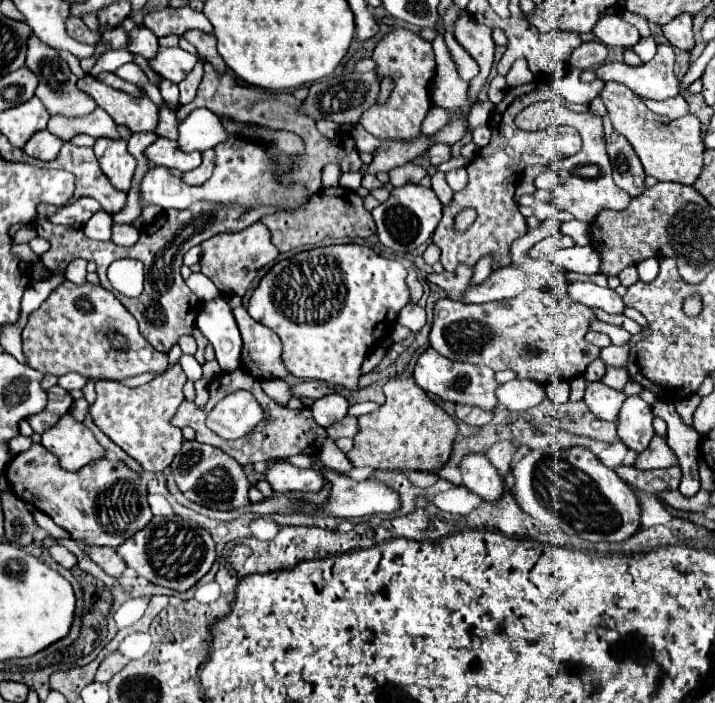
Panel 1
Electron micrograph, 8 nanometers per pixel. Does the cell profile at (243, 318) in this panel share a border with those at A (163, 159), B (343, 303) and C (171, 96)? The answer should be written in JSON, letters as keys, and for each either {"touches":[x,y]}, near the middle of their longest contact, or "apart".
{"A":"apart","B":{"touches":[275,333]},"C":"apart"}

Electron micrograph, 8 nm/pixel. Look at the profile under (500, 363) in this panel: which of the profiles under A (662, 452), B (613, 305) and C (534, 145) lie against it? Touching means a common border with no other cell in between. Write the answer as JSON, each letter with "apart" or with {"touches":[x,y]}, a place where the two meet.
{"A":"apart","B":{"touches":[575,300]},"C":{"touches":[512,243]}}

